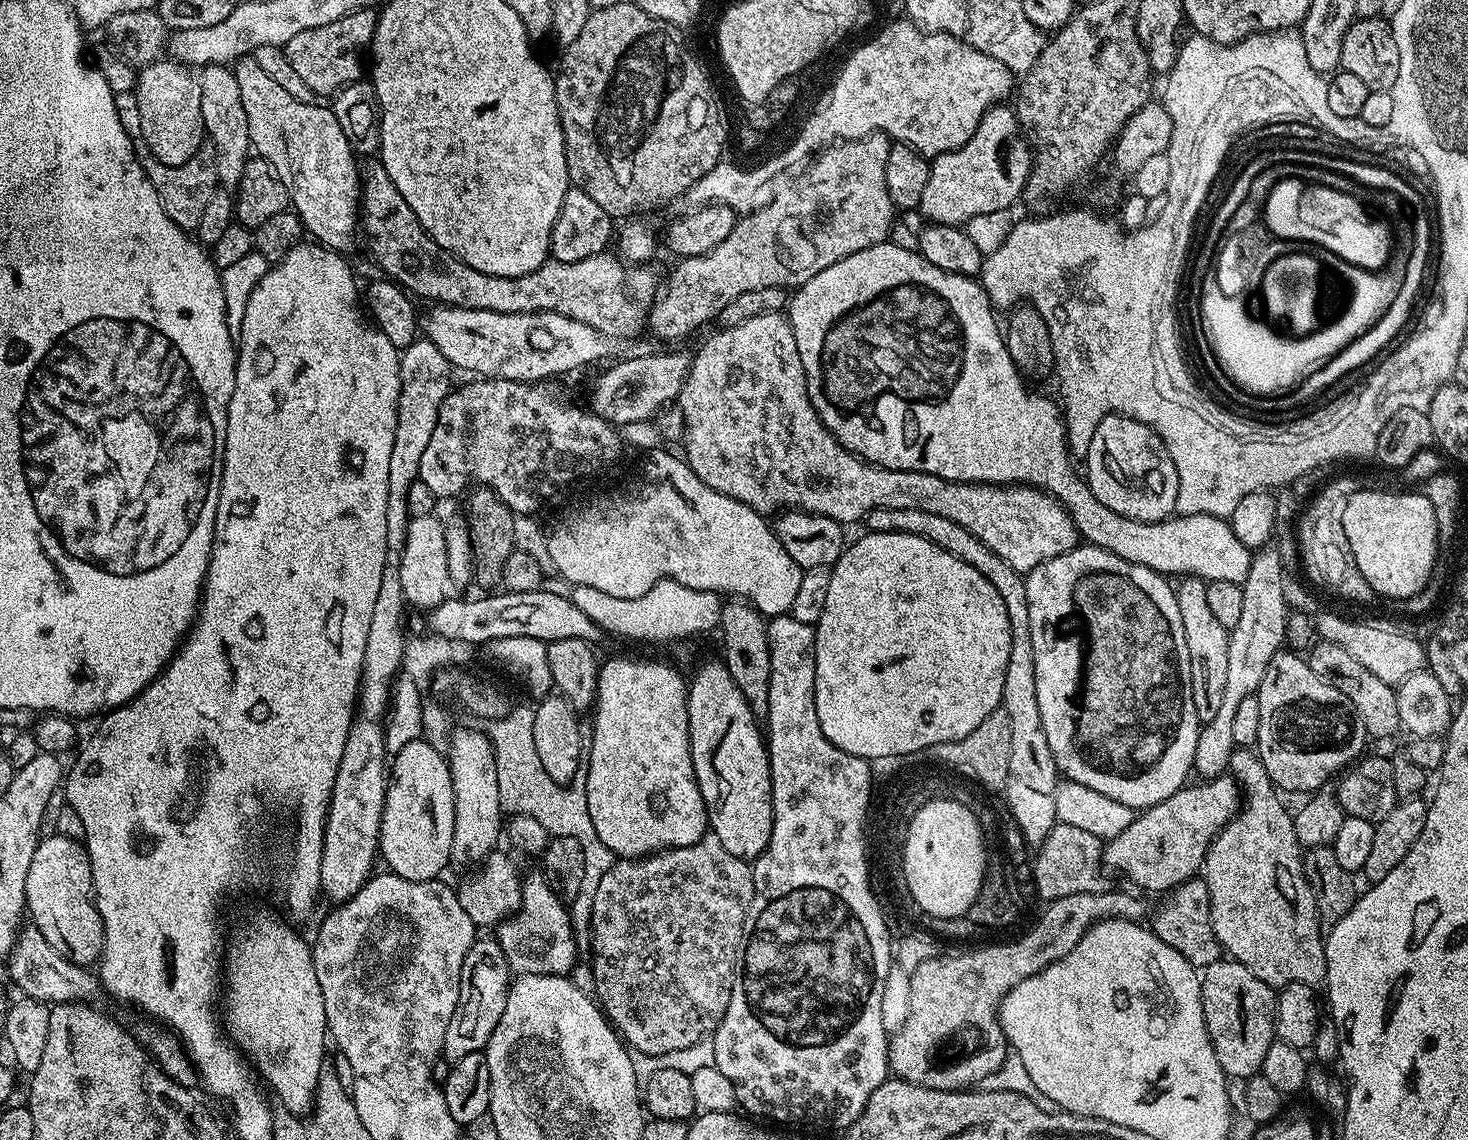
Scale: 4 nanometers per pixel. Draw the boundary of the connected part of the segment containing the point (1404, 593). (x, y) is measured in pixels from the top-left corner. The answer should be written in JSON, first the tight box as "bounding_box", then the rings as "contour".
{"bounding_box":[1342,490,1439,602],"contour":[[[1357,490],[1346,502],[1346,510],[1342,510],[1342,527],[1346,530],[1354,561],[1377,597],[1389,596],[1395,602],[1401,602],[1418,594],[1434,575],[1439,532],[1434,506],[1423,491]]]}

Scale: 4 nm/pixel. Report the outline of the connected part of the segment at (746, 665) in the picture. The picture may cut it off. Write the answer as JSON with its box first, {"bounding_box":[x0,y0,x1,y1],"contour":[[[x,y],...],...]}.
{"bounding_box":[719,599,770,718],"contour":[[[729,599],[720,615],[719,635],[724,635],[724,656],[722,662],[734,678],[734,686],[742,690],[750,710],[757,718],[767,717],[770,702],[770,646],[768,645],[768,626],[765,617],[747,600]]]}

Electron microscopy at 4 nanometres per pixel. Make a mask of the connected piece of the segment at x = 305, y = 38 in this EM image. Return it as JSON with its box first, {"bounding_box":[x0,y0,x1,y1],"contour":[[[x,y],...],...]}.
{"bounding_box":[283,8,376,97],"contour":[[[359,8],[357,12],[338,18],[338,22],[314,26],[314,30],[302,30],[302,34],[294,34],[294,38],[284,45],[283,54],[317,97],[331,97],[365,75],[366,49],[372,42],[376,18],[373,9]]]}

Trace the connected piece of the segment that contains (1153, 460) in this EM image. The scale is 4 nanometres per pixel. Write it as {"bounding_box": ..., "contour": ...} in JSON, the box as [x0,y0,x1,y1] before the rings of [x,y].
{"bounding_box":[1086,416,1178,522],"contour":[[[1104,416],[1102,422],[1098,422],[1098,430],[1094,430],[1094,438],[1090,438],[1086,463],[1086,479],[1094,498],[1098,498],[1102,506],[1110,506],[1114,514],[1122,514],[1138,522],[1158,522],[1167,520],[1176,512],[1178,470],[1174,470],[1174,458],[1170,458],[1170,450],[1166,450],[1162,438],[1154,434],[1150,426],[1129,416]]]}

